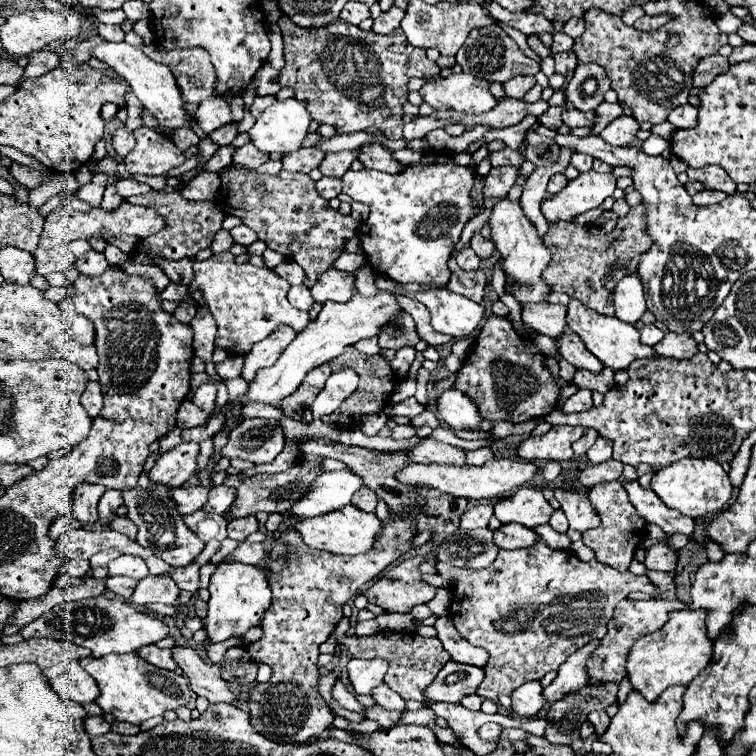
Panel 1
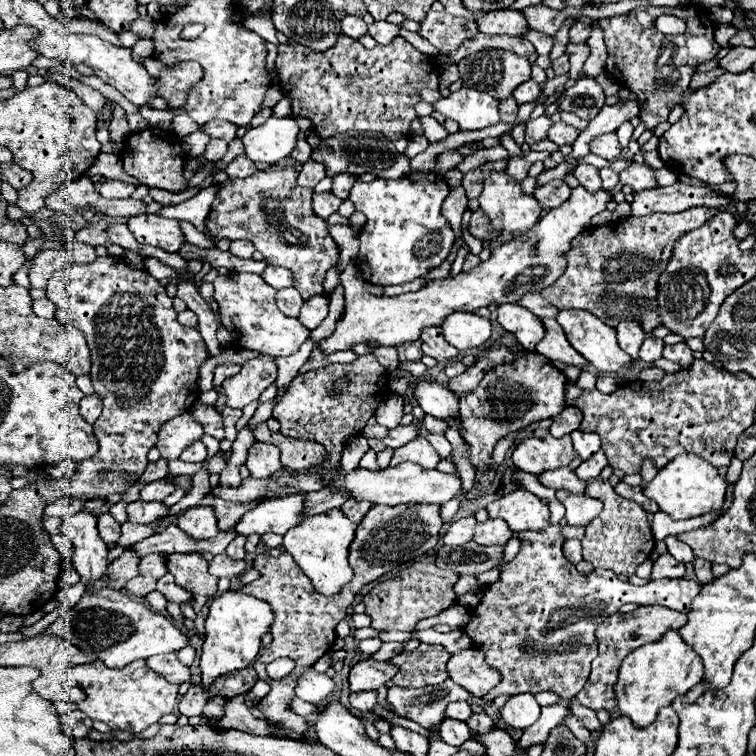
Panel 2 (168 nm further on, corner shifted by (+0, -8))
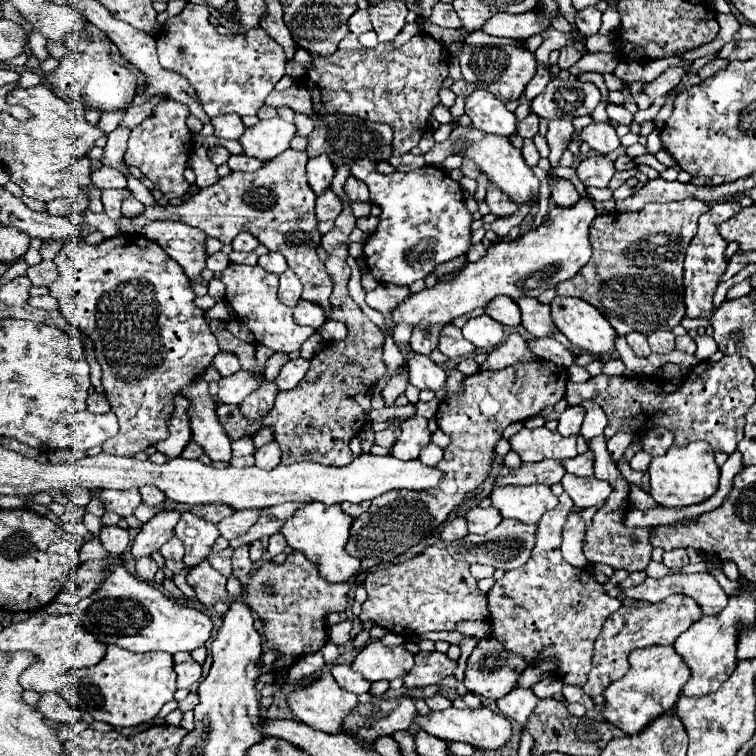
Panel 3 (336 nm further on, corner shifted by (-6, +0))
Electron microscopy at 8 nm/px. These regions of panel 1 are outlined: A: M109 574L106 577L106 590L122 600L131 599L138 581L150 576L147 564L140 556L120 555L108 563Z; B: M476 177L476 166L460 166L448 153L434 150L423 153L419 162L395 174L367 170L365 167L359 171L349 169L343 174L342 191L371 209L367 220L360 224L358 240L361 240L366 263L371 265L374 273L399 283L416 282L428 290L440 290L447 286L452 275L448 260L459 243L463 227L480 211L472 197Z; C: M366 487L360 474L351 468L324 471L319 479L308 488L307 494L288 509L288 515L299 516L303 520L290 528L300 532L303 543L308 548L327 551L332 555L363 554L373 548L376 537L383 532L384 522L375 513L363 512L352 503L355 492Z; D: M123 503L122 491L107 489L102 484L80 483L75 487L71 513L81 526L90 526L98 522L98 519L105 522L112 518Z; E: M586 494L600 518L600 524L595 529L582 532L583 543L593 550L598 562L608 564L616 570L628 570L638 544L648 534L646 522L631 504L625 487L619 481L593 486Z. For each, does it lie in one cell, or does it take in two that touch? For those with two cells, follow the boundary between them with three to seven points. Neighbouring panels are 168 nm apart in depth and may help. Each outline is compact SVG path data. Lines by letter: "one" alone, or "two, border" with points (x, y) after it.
A: two, border (108, 577), (126, 575), (133, 577), (137, 581)
B: one
C: two, border (352, 503), (346, 503), (332, 511), (303, 519)
D: two, border (108, 489), (98, 499), (98, 518)
E: one

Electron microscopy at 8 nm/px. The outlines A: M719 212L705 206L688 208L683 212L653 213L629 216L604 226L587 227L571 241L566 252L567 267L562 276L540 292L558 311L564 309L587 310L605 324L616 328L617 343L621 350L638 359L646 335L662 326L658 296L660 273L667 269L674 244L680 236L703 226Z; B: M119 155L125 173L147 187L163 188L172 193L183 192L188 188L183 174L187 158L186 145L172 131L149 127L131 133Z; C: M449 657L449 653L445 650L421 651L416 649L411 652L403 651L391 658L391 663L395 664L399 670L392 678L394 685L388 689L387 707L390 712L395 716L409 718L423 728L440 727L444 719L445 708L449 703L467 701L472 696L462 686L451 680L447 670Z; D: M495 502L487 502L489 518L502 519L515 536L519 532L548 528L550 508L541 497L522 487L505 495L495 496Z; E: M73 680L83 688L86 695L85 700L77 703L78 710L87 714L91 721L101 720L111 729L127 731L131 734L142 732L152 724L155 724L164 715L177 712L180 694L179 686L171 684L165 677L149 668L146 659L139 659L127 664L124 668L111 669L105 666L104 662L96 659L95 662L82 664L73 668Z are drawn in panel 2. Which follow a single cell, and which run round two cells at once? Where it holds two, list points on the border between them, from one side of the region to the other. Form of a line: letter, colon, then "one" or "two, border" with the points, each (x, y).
A: two, border (616, 327), (621, 320), (635, 320), (646, 334)
B: one
C: two, border (449, 678), (447, 677), (442, 682), (422, 687), (394, 685)
D: one
E: one

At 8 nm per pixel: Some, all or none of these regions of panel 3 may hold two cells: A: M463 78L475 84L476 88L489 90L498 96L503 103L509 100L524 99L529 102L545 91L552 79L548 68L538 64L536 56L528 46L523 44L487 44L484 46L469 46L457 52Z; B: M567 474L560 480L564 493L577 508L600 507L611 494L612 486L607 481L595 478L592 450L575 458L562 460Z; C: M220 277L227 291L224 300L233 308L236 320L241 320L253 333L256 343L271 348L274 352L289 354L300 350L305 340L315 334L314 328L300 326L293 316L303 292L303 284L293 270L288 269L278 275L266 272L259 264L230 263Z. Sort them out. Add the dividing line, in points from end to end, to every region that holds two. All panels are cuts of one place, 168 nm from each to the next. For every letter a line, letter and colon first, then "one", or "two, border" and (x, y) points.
A: two, border (538, 64), (531, 79), (522, 91), (522, 98)
B: two, border (567, 473), (582, 476), (594, 475)
C: two, border (280, 275), (277, 282), (277, 296), (293, 309)

